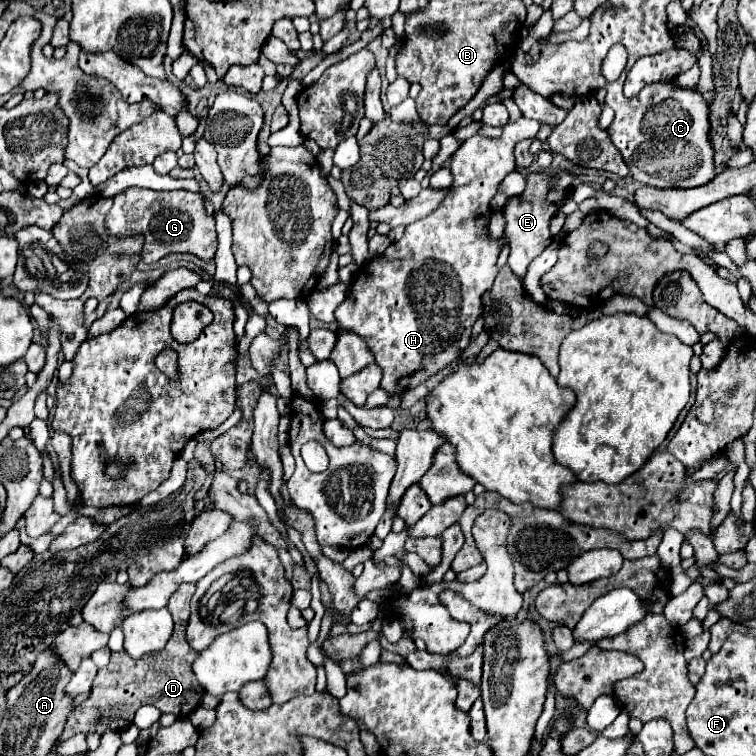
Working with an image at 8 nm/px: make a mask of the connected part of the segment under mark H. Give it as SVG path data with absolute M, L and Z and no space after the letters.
M519 118L517 122L509 122L499 138L487 138L479 134L467 138L451 158L449 170L453 174L453 182L439 208L409 224L399 242L393 242L383 254L357 268L349 298L337 306L335 318L345 330L359 334L367 342L375 362L385 372L381 388L389 396L397 396L403 390L423 384L433 374L447 368L471 344L473 324L483 314L483 294L493 288L497 276L497 258L501 248L507 246L505 236L497 240L491 238L489 220L493 210L489 204L497 192L499 182L515 170L515 144L525 138L535 138L539 126L541 124L535 120Z

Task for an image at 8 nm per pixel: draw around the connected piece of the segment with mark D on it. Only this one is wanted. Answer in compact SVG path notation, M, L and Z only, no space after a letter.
M183 584L171 596L167 610L173 616L175 628L163 650L159 650L155 654L147 654L137 660L133 660L125 650L111 654L109 664L101 668L101 672L97 674L97 678L93 682L91 696L81 706L71 710L69 722L65 728L65 738L75 736L77 732L103 734L109 728L123 730L127 724L133 722L137 708L143 704L153 704L161 713L177 714L179 718L189 716L197 708L199 700L203 698L203 688L199 688L195 684L195 674L191 670L191 662L193 662L193 658L197 658L197 652L191 650L191 646L187 646L187 640L185 640L185 626L187 626L187 618L189 618L189 600L191 600L193 592L195 592L195 584Z

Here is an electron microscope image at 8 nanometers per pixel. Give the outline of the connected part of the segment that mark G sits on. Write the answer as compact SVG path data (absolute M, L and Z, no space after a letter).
M127 188L127 190L119 192L113 198L113 208L109 210L109 214L105 218L105 228L115 238L127 238L127 236L143 234L145 242L143 242L143 250L141 250L141 260L145 264L155 264L163 256L175 254L175 252L179 252L179 254L193 254L193 256L201 258L203 262L211 262L215 258L215 250L217 250L215 220L213 220L213 216L205 214L203 196L201 194L193 194L189 190L155 192L155 190L145 190L145 188Z

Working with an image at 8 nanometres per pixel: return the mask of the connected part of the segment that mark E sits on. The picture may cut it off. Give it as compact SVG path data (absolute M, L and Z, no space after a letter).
M541 172L541 174L527 174L527 190L521 196L513 196L507 200L503 216L507 220L505 234L509 238L511 246L511 256L509 256L509 266L517 278L525 278L529 264L551 244L551 234L549 234L549 220L553 214L563 206L563 202L571 194L571 180L573 176L569 172L559 172L559 180L553 176Z

